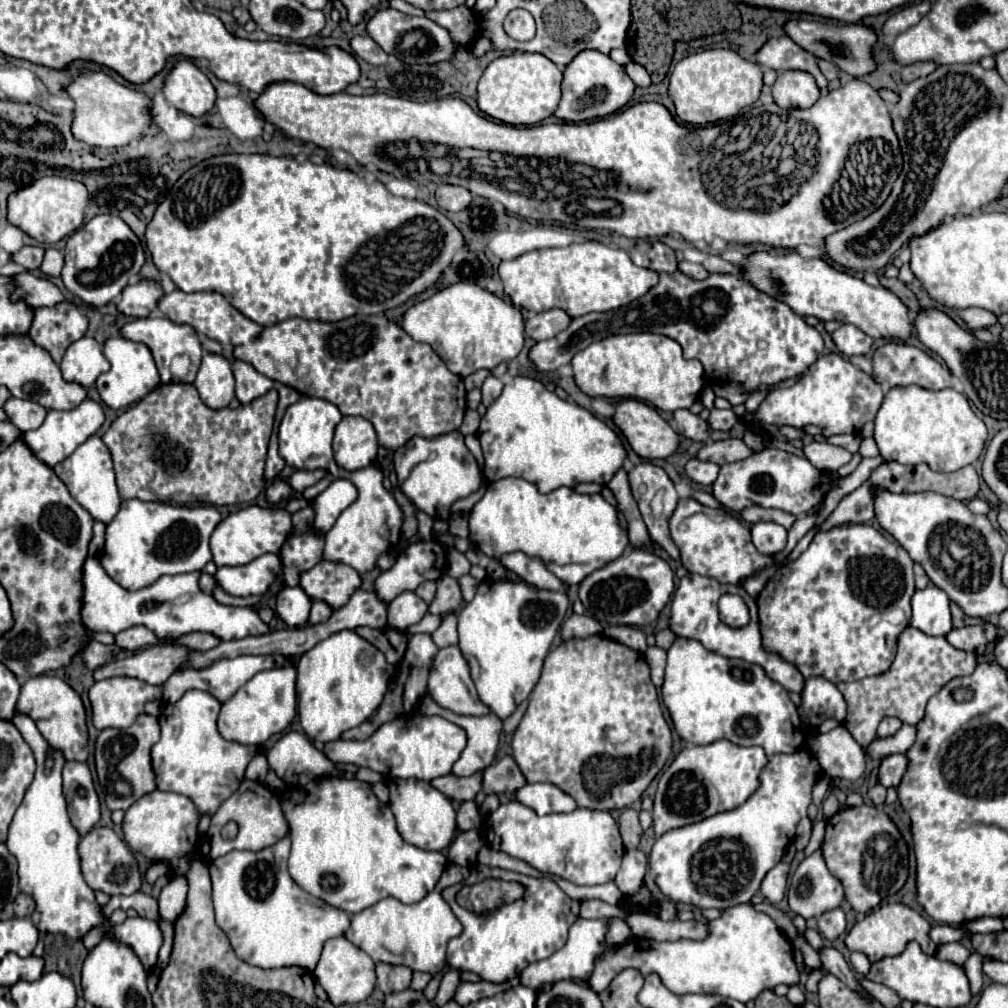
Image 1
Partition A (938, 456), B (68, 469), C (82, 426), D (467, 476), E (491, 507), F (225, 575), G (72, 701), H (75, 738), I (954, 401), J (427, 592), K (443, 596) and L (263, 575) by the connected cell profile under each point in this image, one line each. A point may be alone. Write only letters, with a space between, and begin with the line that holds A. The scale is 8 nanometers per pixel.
A I
B
C
D
E
F L
G H
J
K

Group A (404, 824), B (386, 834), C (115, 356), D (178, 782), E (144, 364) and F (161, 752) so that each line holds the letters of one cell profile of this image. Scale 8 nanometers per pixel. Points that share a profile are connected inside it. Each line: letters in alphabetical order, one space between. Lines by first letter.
A
B
C E
D F

